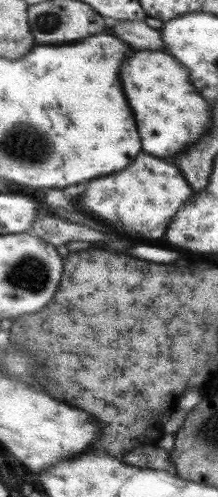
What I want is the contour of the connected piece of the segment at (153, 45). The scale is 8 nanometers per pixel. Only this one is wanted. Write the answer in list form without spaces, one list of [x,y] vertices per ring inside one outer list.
[[[104,17],[107,21],[105,31],[113,31],[122,40],[131,45],[133,50],[159,51],[164,49],[160,30],[149,27],[145,22],[115,21],[116,19]]]

